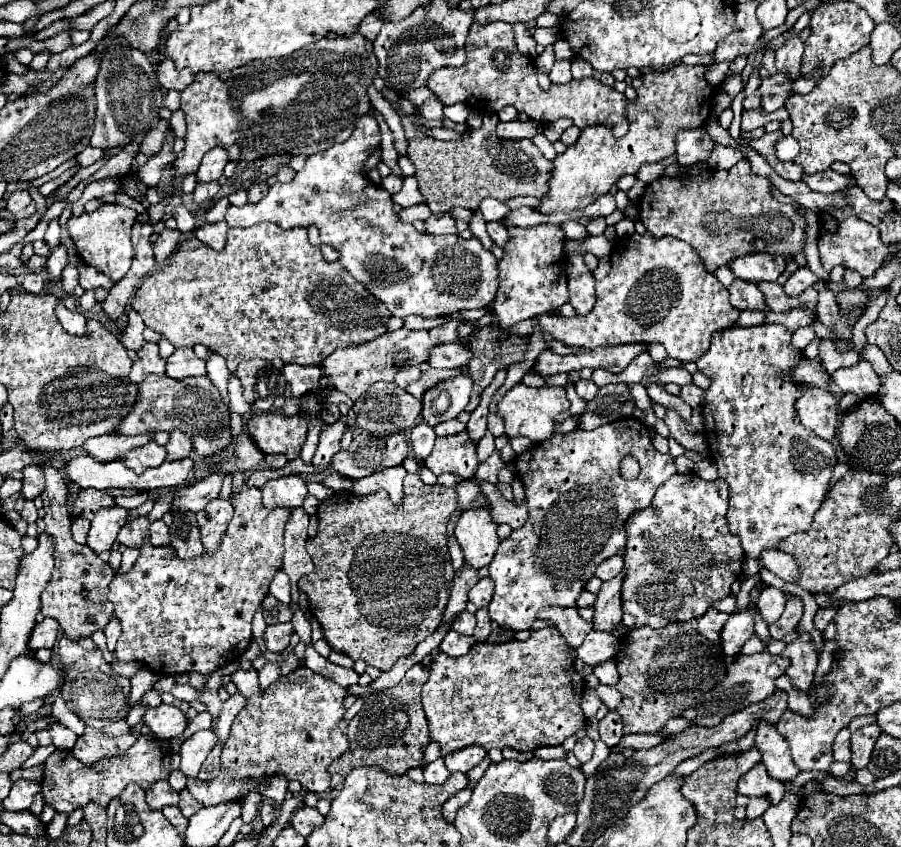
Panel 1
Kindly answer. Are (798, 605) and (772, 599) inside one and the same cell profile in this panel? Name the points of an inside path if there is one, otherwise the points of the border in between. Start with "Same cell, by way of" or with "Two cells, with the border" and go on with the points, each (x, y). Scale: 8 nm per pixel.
Two cells, with the border (769, 625), (771, 623), (774, 623), (776, 620), (778, 620), (778, 618), (780, 618), (780, 616), (782, 616), (787, 601)

